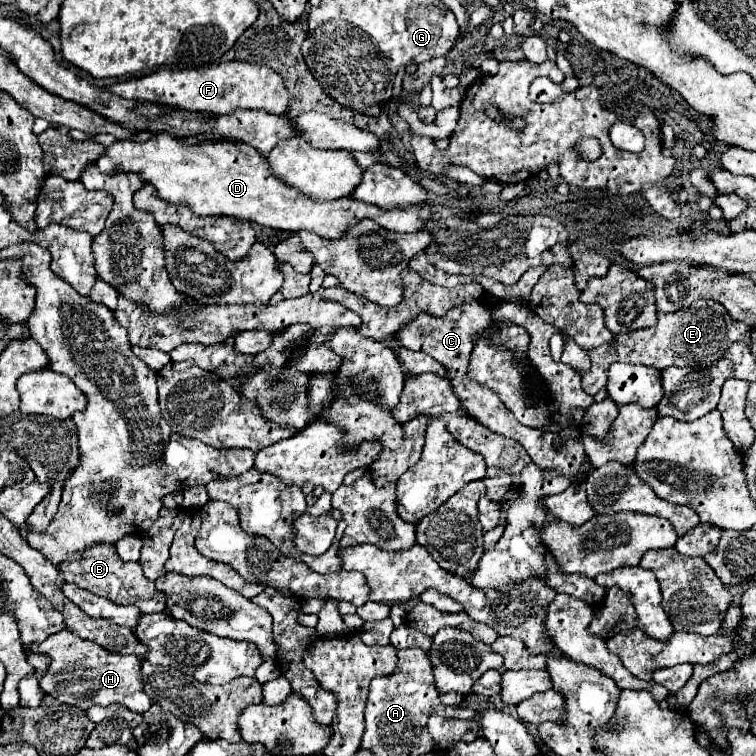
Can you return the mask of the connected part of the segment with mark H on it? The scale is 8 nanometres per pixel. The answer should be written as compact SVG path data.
M68 629L50 635L40 645L32 645L32 651L48 653L52 657L48 673L40 679L40 687L44 693L56 697L60 703L68 703L82 709L88 709L90 705L120 703L136 713L146 713L152 705L152 699L148 699L148 695L144 693L142 671L140 671L142 661L136 655L110 653L108 649L92 641L84 641L76 637Z

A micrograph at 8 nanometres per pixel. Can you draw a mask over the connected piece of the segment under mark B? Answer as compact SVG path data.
M98 545L84 551L82 555L72 555L62 563L60 571L64 573L64 581L74 583L94 595L106 597L118 605L134 605L142 613L162 613L166 609L166 595L156 591L154 581L144 577L138 563L120 561L114 545Z

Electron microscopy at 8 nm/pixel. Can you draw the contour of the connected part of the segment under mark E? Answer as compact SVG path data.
M700 301L700 305L682 309L676 313L658 313L658 323L654 327L646 327L644 331L630 331L616 335L616 341L610 345L602 345L590 351L592 369L582 375L582 389L588 395L598 393L606 385L606 369L614 361L626 363L642 363L652 365L656 369L666 369L670 365L676 367L708 367L718 361L726 349L736 343L746 341L750 343L750 331L716 301Z

